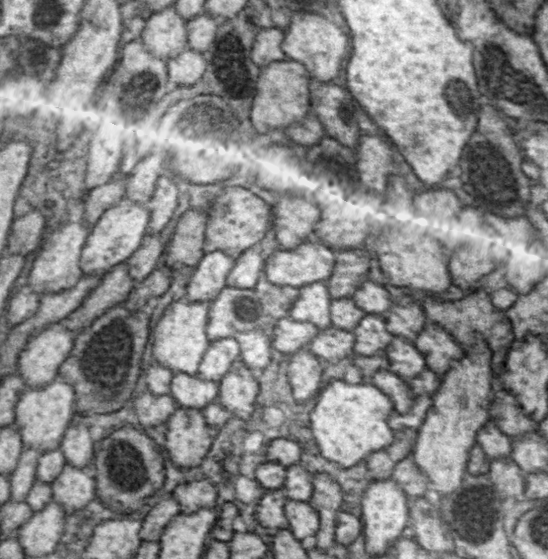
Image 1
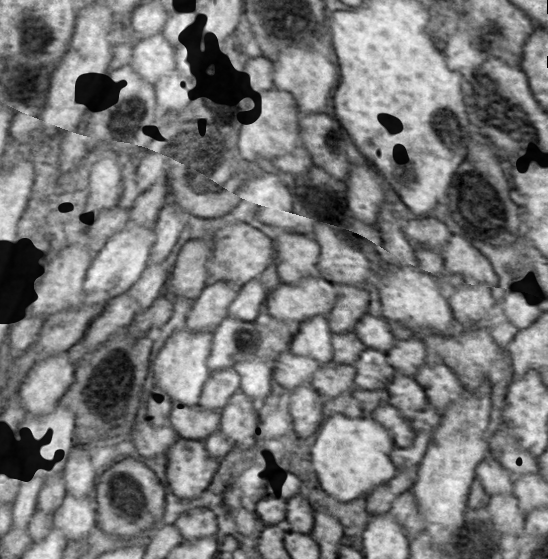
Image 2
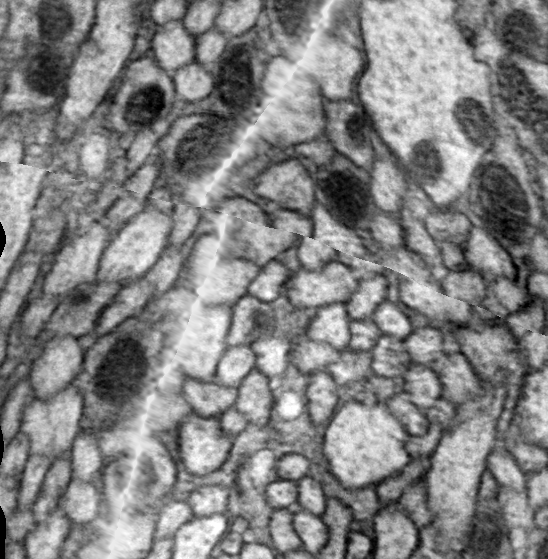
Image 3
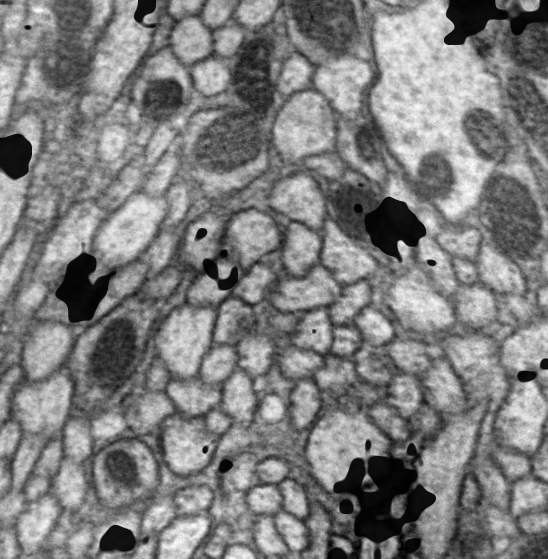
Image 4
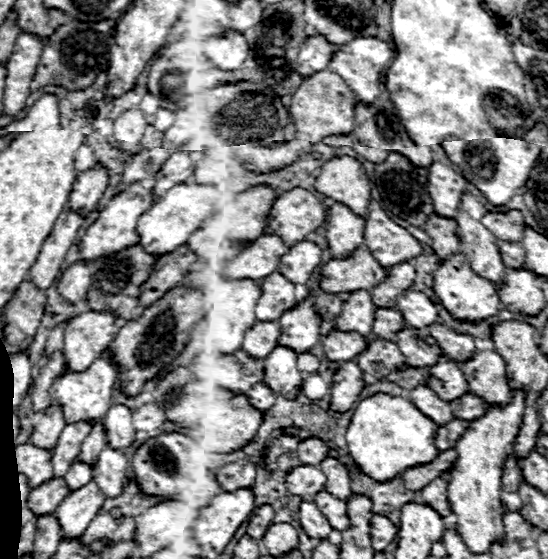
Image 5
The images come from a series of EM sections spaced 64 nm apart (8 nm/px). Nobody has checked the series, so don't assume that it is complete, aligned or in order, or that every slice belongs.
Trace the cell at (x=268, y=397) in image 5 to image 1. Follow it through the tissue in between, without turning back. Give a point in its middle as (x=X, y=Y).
(x=215, y=417)

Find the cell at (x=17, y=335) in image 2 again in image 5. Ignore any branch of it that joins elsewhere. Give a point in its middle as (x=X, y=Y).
(x=73, y=287)

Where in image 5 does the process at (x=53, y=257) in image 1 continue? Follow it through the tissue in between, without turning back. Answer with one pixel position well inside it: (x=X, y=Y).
(x=116, y=229)

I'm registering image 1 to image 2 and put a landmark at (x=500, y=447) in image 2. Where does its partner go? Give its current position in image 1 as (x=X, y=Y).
(x=500, y=414)

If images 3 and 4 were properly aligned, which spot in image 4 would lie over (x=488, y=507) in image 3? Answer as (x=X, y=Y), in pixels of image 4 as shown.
(x=471, y=510)

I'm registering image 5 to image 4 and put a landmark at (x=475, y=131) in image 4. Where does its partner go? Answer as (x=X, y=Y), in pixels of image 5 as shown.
(x=492, y=110)

